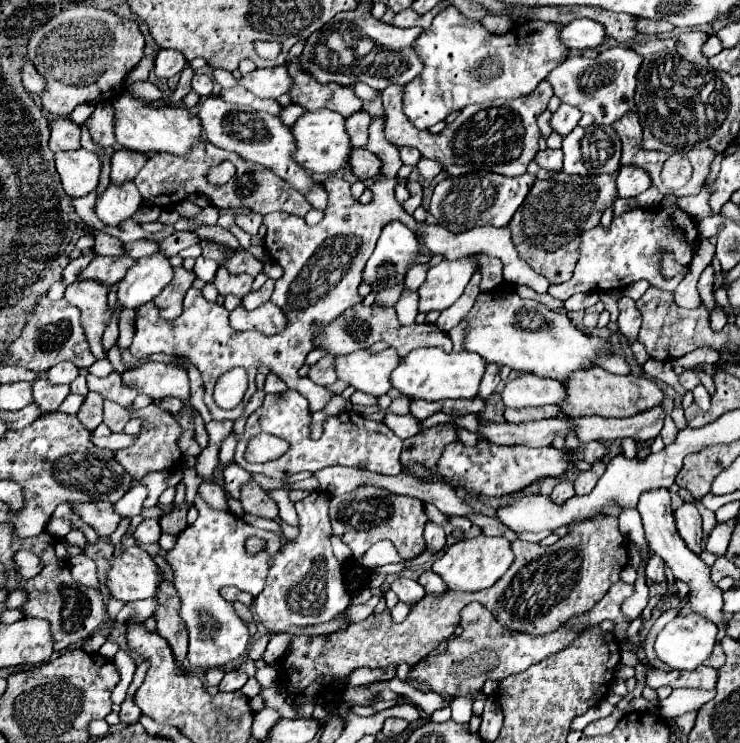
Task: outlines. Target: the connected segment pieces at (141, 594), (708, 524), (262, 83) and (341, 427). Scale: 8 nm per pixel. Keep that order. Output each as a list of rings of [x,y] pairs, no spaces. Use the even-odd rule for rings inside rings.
[[[130,546],[122,552],[120,558],[114,558],[110,562],[110,570],[108,570],[108,590],[112,596],[116,596],[122,602],[130,602],[130,600],[144,600],[144,598],[154,598],[158,592],[158,586],[162,582],[162,568],[154,562],[154,558],[142,550],[140,546]]]
[[[694,500],[692,504],[698,508],[698,512],[700,512],[702,520],[704,520],[704,540],[702,540],[702,544],[704,544],[706,538],[708,538],[708,534],[710,534],[710,530],[716,526],[716,516],[714,516],[714,512],[710,512],[708,508],[704,508],[700,500]]]
[[[276,66],[246,74],[240,78],[240,84],[250,88],[250,92],[254,92],[258,98],[278,98],[292,88],[292,78],[286,66]]]
[[[286,390],[282,394],[266,394],[262,406],[254,414],[250,414],[246,420],[244,436],[238,440],[236,464],[248,472],[260,472],[260,474],[266,474],[266,464],[268,464],[268,476],[272,476],[272,478],[284,478],[288,474],[302,472],[302,470],[318,472],[318,470],[322,470],[326,466],[334,466],[334,464],[354,466],[354,468],[362,466],[362,468],[374,470],[378,474],[390,474],[390,476],[400,474],[402,468],[400,468],[398,456],[402,450],[402,440],[386,424],[372,422],[356,412],[342,412],[338,416],[328,416],[324,420],[324,432],[318,440],[312,440],[310,426],[312,426],[312,416],[310,416],[308,402],[304,396],[300,396],[294,390]],[[262,432],[268,432],[272,436],[286,440],[290,444],[290,448],[286,454],[282,454],[278,458],[278,462],[250,464],[244,460],[246,446],[256,434],[262,434]]]

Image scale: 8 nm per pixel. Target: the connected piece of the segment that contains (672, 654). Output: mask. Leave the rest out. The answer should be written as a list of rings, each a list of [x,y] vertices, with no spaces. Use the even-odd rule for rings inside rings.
[[[688,614],[688,616],[676,616],[672,622],[664,626],[664,630],[656,638],[656,654],[658,658],[668,664],[670,668],[680,668],[680,670],[694,670],[700,664],[704,664],[706,658],[710,658],[714,644],[718,636],[718,626],[710,624],[710,620],[698,616],[698,614]]]

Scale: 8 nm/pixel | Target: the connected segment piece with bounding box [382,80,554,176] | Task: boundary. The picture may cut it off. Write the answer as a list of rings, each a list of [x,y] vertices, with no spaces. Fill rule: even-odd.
[[[542,80],[534,92],[516,100],[492,100],[484,104],[466,106],[460,116],[448,124],[440,134],[430,134],[428,130],[418,130],[404,116],[402,110],[402,92],[404,86],[390,84],[382,92],[384,100],[384,116],[386,116],[386,138],[394,146],[412,146],[422,152],[422,156],[436,160],[450,176],[462,176],[468,172],[490,170],[506,176],[520,176],[526,172],[526,166],[538,152],[540,130],[536,118],[542,110],[546,110],[548,100],[554,90],[548,80]]]

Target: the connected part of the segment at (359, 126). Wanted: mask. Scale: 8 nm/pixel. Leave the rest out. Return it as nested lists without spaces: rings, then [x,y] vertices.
[[[360,110],[354,112],[350,118],[346,118],[346,130],[350,132],[350,142],[356,148],[364,148],[368,142],[368,124],[370,124],[370,114]]]

